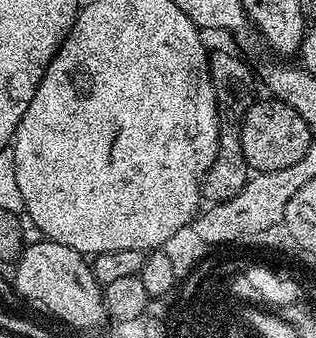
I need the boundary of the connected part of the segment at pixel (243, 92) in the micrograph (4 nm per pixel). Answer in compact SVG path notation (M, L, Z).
M212 51L209 56L211 62L211 81L213 82L213 94L219 111L219 145L217 146L217 158L213 158L213 166L203 175L201 196L208 205L220 204L237 194L247 185L249 169L242 153L241 130L243 116L255 103L257 93L257 76L251 73L251 68L239 56L231 52Z

